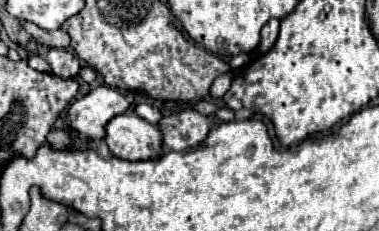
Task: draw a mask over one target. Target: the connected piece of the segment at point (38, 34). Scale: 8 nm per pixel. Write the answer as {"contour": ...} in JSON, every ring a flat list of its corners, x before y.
{"contour":[[23,21,23,27,25,27,25,31,27,31,37,43,41,43,41,45,57,47,57,49,69,45,67,33,63,33,63,31,59,31,59,29,57,29,57,31,45,31,45,29,39,29,35,23,29,23,29,21]]}

